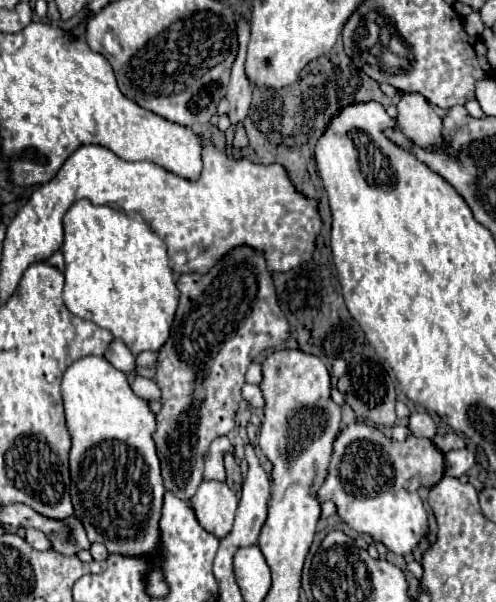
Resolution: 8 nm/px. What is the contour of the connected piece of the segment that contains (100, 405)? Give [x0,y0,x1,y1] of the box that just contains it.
[60,356,164,554]

